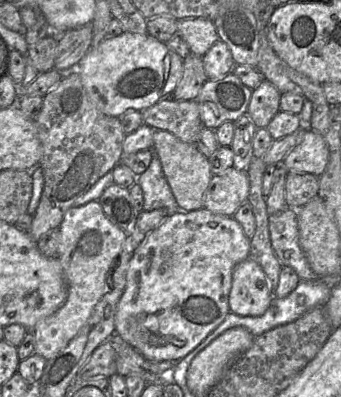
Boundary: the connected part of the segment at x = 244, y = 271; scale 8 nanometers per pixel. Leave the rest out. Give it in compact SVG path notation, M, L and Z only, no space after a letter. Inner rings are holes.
M250 256L234 267L230 312L239 316L260 316L269 308L273 298L262 268Z

